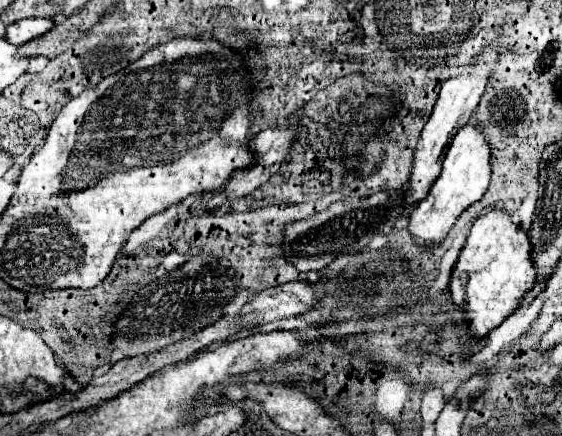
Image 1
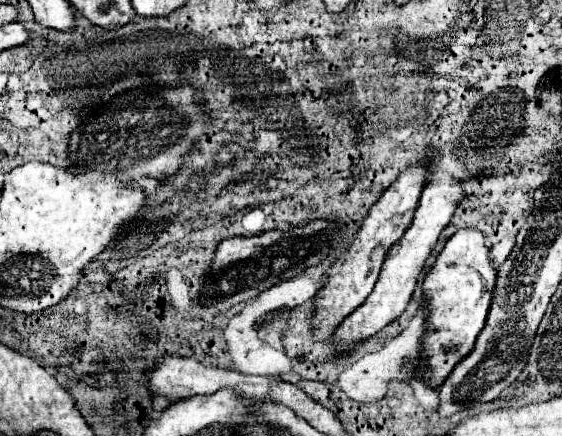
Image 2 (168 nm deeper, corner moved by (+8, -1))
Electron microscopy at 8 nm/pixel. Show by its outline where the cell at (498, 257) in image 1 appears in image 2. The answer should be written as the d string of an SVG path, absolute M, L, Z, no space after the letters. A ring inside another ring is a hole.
M459 229L445 243L433 267L425 273L421 309L425 311L427 327L419 347L419 359L423 359L425 371L419 371L417 365L415 377L427 387L439 387L449 377L453 367L473 349L487 319L495 275L497 271L491 267L485 237L475 229Z

